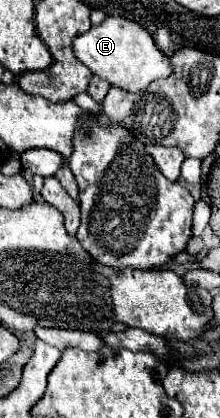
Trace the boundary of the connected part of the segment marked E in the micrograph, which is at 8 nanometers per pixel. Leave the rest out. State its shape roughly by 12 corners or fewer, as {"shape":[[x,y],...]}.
{"shape":[[107,16],[75,56],[127,92],[173,74],[137,22]]}

